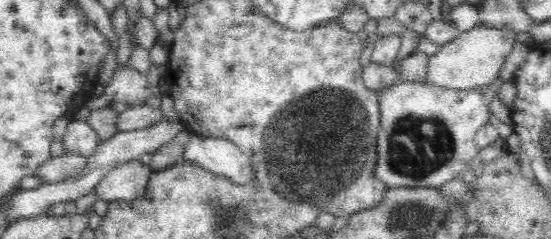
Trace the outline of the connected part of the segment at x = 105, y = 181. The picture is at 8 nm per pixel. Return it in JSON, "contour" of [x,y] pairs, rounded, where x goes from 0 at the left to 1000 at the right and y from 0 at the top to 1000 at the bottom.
{"contour":[[[252,661],[234,665],[203,707],[172,782],[176,828],[192,845],[238,841],[258,808],[278,707]]]}

